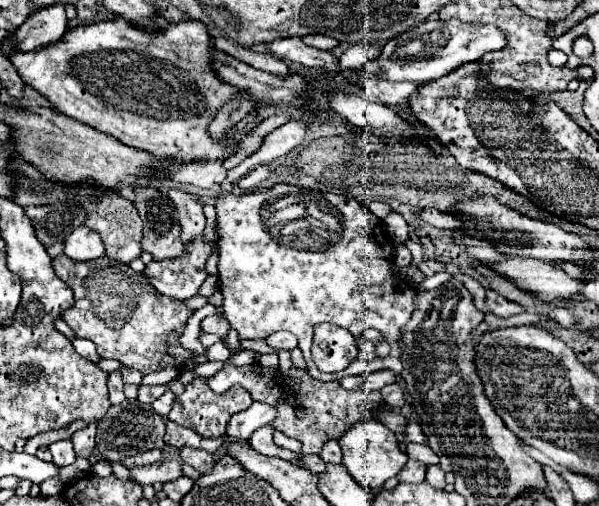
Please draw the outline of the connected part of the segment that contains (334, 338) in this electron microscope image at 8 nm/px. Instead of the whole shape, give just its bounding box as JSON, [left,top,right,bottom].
[311,324,357,372]

